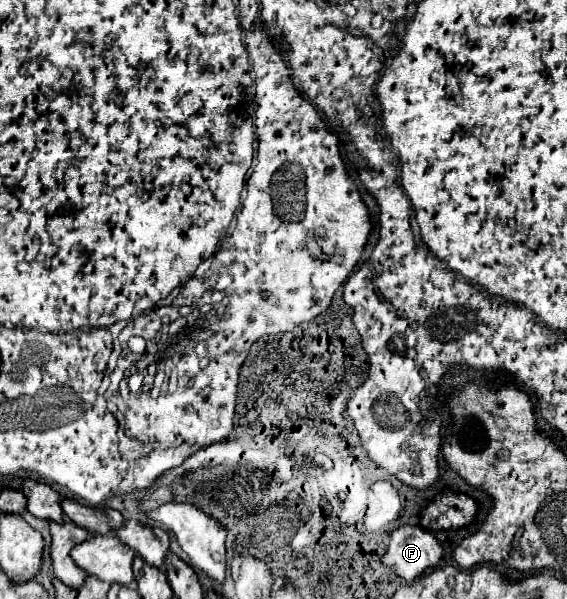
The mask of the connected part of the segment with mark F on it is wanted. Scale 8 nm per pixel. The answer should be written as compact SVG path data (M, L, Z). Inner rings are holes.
M401 526L391 534L389 550L381 560L401 578L413 582L427 568L437 568L443 556L443 544L429 530L419 526Z

